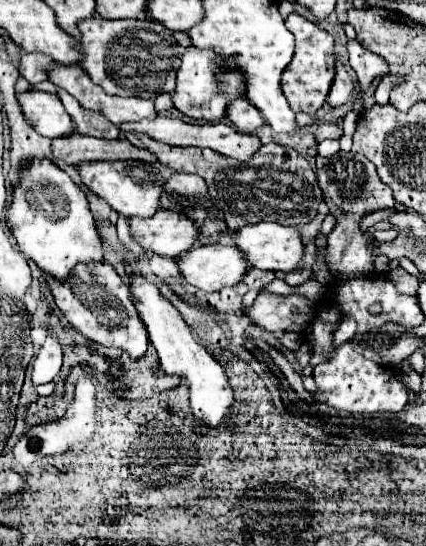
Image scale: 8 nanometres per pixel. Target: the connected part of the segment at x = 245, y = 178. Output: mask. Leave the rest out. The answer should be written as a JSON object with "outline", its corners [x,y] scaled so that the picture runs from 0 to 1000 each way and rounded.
{"outline":[[[319,244],[291,251],[315,266],[362,280],[371,295],[399,310],[469,321],[484,332],[493,357],[516,372],[526,405],[540,423],[559,423],[573,412],[610,405],[648,405],[676,416],[700,416],[728,408],[746,390],[746,375],[756,372],[756,350],[728,295],[685,269],[634,262],[610,269],[582,299],[559,299],[554,291],[526,288],[498,273],[404,269],[362,255],[343,255],[338,247],[324,255]]]}

